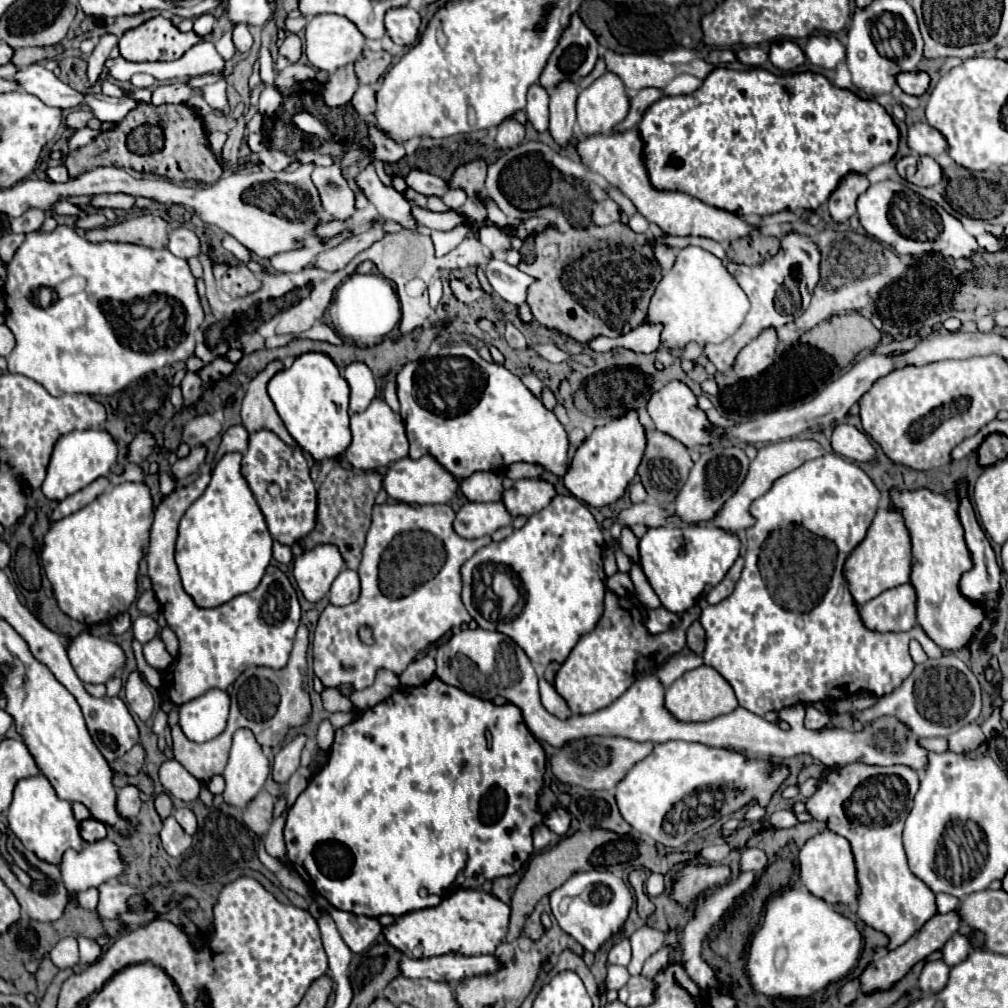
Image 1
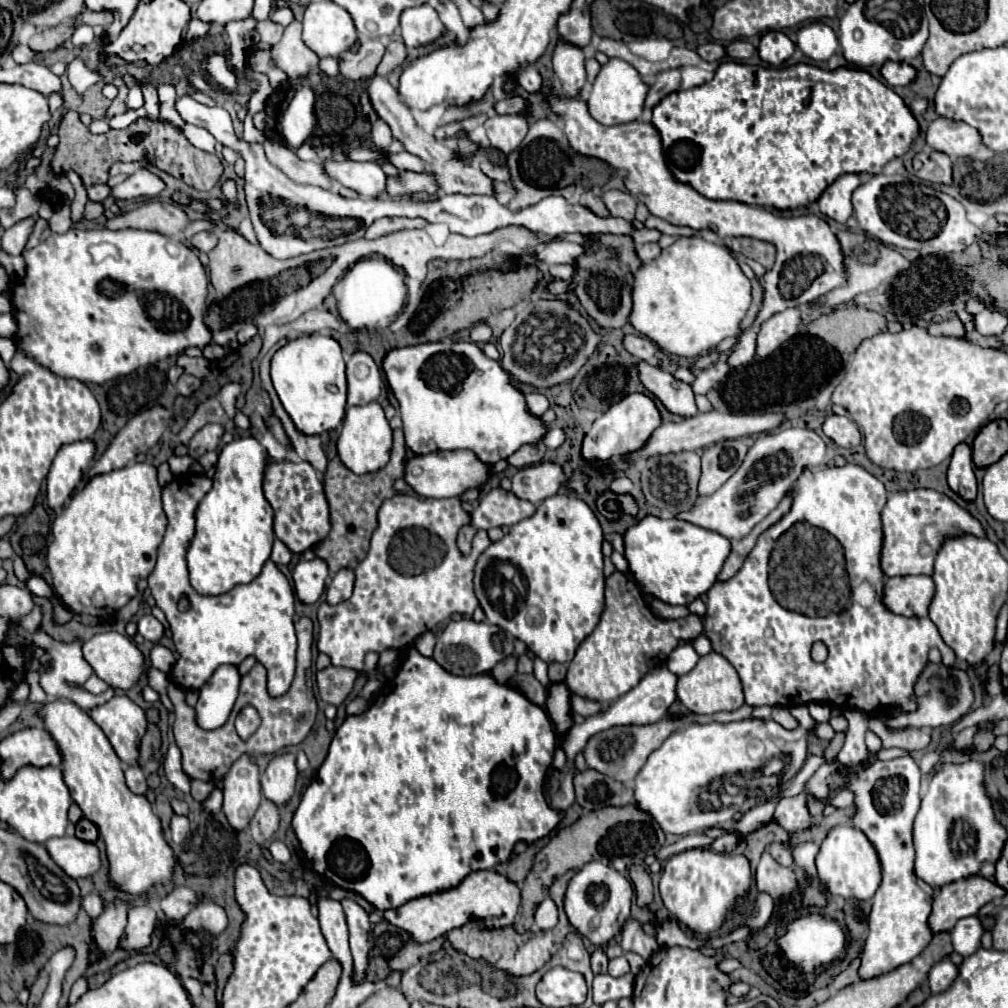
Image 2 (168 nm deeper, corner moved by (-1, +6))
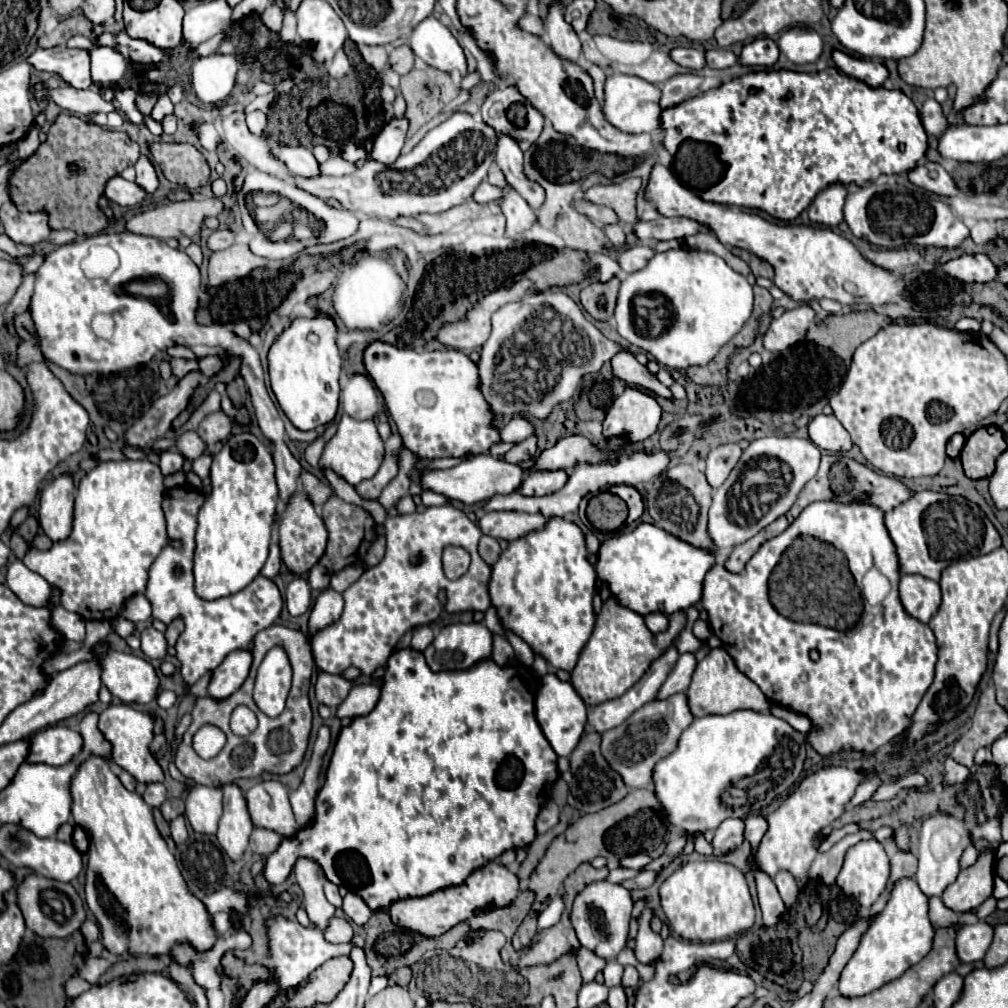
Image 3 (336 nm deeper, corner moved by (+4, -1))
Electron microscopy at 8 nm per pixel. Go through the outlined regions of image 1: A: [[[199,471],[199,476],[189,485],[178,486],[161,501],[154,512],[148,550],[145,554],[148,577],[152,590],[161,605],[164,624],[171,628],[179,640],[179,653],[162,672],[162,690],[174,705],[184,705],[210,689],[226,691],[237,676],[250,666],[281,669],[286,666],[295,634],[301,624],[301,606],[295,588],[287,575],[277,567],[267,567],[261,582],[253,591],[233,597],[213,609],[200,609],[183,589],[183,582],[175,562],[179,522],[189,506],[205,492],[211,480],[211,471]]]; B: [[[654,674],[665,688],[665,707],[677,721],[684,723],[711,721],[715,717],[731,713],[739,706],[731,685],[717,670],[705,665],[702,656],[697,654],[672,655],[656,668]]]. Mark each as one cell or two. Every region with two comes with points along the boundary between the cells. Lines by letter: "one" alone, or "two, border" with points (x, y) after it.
A: one
B: two, border (704, 664), (687, 670), (665, 688)

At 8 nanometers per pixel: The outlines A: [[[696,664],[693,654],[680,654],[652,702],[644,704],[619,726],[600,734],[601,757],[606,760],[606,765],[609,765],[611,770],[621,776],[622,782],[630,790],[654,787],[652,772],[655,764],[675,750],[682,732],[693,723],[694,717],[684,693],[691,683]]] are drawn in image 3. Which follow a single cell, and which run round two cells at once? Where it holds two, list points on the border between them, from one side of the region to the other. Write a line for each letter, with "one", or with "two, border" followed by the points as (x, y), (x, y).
A: two, border (683, 693), (674, 693), (665, 699), (653, 699)

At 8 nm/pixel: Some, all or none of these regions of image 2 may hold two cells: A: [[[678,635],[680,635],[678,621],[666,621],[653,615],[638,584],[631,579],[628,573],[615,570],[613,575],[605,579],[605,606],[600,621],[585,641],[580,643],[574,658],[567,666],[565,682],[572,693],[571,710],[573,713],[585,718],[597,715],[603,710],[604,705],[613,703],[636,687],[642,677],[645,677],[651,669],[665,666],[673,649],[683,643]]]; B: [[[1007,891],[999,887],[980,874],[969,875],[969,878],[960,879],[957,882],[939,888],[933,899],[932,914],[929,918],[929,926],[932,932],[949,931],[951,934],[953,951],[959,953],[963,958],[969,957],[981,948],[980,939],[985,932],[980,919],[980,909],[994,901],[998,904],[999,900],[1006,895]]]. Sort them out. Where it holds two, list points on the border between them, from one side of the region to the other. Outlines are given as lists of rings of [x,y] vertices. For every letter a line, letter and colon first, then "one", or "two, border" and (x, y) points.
A: two, border (572, 694), (580, 694), (604, 704)
B: two, border (979, 915), (963, 916), (949, 931)

